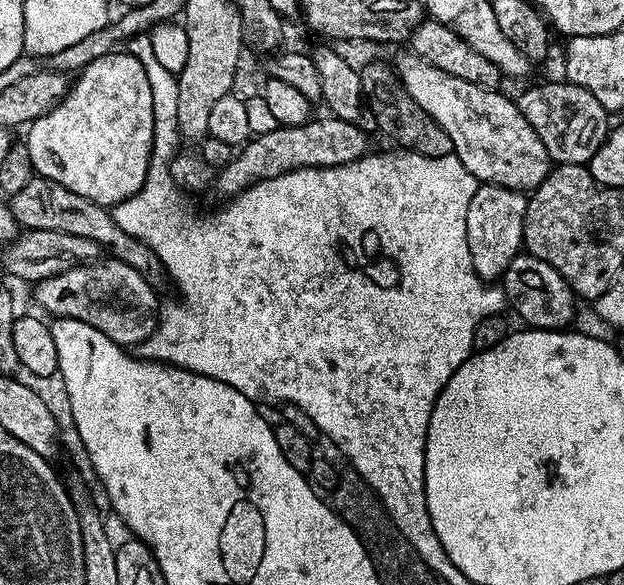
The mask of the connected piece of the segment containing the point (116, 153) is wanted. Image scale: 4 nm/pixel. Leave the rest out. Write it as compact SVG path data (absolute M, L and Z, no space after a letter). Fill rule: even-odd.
M115 49L104 57L96 57L92 65L77 72L63 100L50 112L30 123L26 132L24 142L28 157L32 157L32 165L39 176L59 182L72 193L107 209L123 203L141 189L150 168L154 140L152 85L148 85L144 65L140 65L140 61L126 49Z

